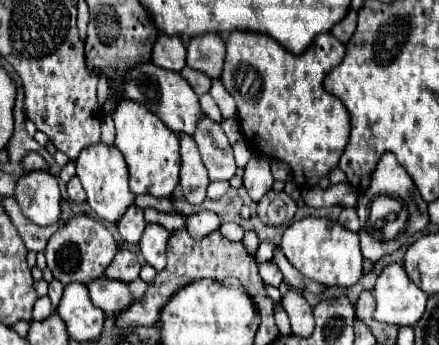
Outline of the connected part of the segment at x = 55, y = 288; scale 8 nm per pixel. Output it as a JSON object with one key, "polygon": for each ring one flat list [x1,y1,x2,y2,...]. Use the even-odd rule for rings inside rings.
{"polygon":[[53,279,53,281,49,283,49,299,51,299,51,303,53,303,55,309,57,309,57,305,59,305,61,297,63,297,63,285,61,285,57,279]]}

